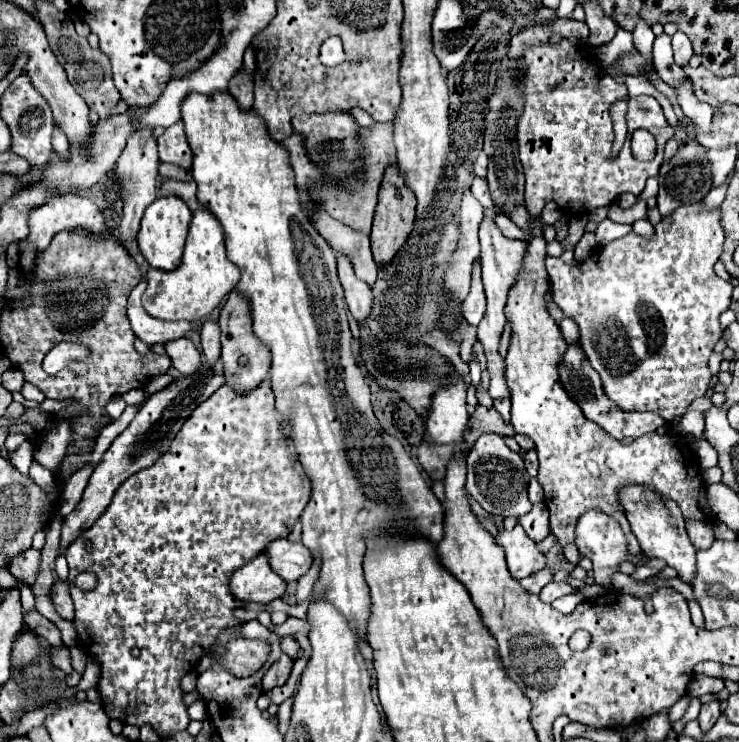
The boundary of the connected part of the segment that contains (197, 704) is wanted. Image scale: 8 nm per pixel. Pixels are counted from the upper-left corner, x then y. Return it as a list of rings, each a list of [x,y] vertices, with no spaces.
[[[197,700],[188,706],[188,714],[191,720],[204,721],[207,719],[208,714],[204,700]]]

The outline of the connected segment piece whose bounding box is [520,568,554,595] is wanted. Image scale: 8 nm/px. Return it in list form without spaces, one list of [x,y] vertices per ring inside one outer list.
[[[544,568],[536,573],[532,573],[530,577],[520,579],[520,583],[522,583],[522,587],[524,587],[526,591],[530,591],[530,593],[538,595],[538,593],[542,591],[542,587],[544,587],[544,585],[548,585],[548,583],[552,581],[552,577],[554,577],[554,571]]]

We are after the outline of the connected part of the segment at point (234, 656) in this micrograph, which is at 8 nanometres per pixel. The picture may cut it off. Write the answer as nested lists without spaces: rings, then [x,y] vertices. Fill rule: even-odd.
[[[236,639],[228,641],[228,647],[220,647],[218,657],[232,675],[236,677],[250,677],[266,663],[270,655],[270,643],[264,639]]]

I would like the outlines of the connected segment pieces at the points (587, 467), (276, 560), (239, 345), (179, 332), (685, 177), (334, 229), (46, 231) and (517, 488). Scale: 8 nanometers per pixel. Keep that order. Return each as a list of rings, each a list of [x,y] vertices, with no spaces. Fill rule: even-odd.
[[[532,217],[528,223],[532,237],[528,239],[528,251],[524,253],[524,271],[516,285],[512,285],[512,291],[508,291],[508,303],[504,307],[512,329],[506,355],[506,379],[512,393],[512,425],[518,433],[528,435],[536,443],[540,459],[538,481],[546,493],[544,501],[550,509],[552,533],[558,537],[560,545],[574,543],[574,523],[590,509],[610,513],[614,519],[622,521],[624,529],[626,517],[618,503],[618,489],[626,483],[648,485],[676,501],[684,519],[710,519],[712,511],[690,445],[680,437],[658,433],[642,435],[632,443],[620,443],[602,427],[596,427],[596,423],[586,419],[578,403],[564,391],[564,387],[560,387],[560,355],[564,355],[568,343],[560,325],[552,321],[548,313],[546,293],[550,289],[550,279],[544,267],[548,253],[542,229],[544,225],[540,217]]]
[[[288,539],[272,541],[266,555],[270,557],[270,567],[288,583],[298,581],[312,565],[312,553],[302,543],[292,543]]]
[[[232,291],[220,311],[218,323],[222,329],[222,361],[226,383],[240,389],[256,387],[268,375],[272,357],[268,347],[264,347],[264,343],[258,343],[256,335],[252,335],[252,315],[248,315],[248,299],[244,299],[238,291]]]
[[[140,281],[128,297],[128,319],[132,323],[132,331],[136,333],[136,337],[142,339],[146,345],[166,343],[184,337],[192,327],[188,321],[162,321],[144,311],[140,303],[144,289],[146,289],[146,281]]]
[[[676,129],[674,137],[678,141],[678,153],[672,159],[664,161],[658,171],[658,183],[660,183],[658,209],[660,209],[662,217],[668,217],[680,205],[698,203],[712,189],[712,171],[710,171],[710,163],[708,163],[706,155],[704,155],[706,149],[702,145],[694,143],[682,129]]]
[[[316,211],[316,217],[312,219],[316,219],[314,227],[332,245],[332,249],[336,253],[346,253],[352,259],[356,277],[366,281],[370,287],[374,287],[378,279],[378,265],[374,263],[374,257],[370,251],[370,239],[350,229],[348,225],[332,219],[324,211]]]
[[[76,193],[52,195],[46,205],[30,211],[30,235],[28,235],[26,241],[36,243],[38,245],[36,251],[40,253],[40,251],[44,251],[48,247],[56,233],[65,229],[78,229],[78,227],[88,229],[92,233],[106,233],[106,229],[108,229],[102,211],[92,201],[88,201],[86,197],[76,195]]]
[[[492,433],[482,435],[474,443],[466,461],[468,461],[466,491],[482,505],[484,511],[500,517],[522,517],[532,509],[526,491],[530,475],[524,467],[524,459],[522,455],[514,453],[500,435],[492,435]]]

